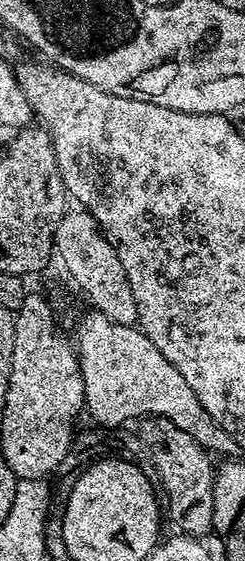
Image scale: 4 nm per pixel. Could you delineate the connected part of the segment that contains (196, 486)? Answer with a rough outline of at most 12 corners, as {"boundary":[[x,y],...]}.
{"boundary":[[168,419],[149,452],[184,535],[213,521],[208,452]]}

